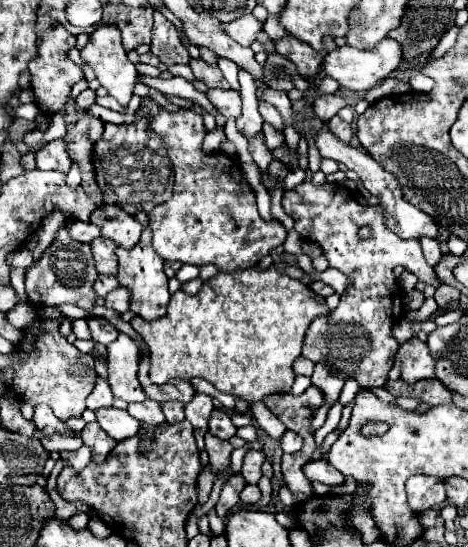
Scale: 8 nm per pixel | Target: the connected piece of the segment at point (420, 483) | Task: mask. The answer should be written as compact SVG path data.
M412 476L406 480L408 504L414 512L424 512L446 500L444 480L436 480L436 476Z

